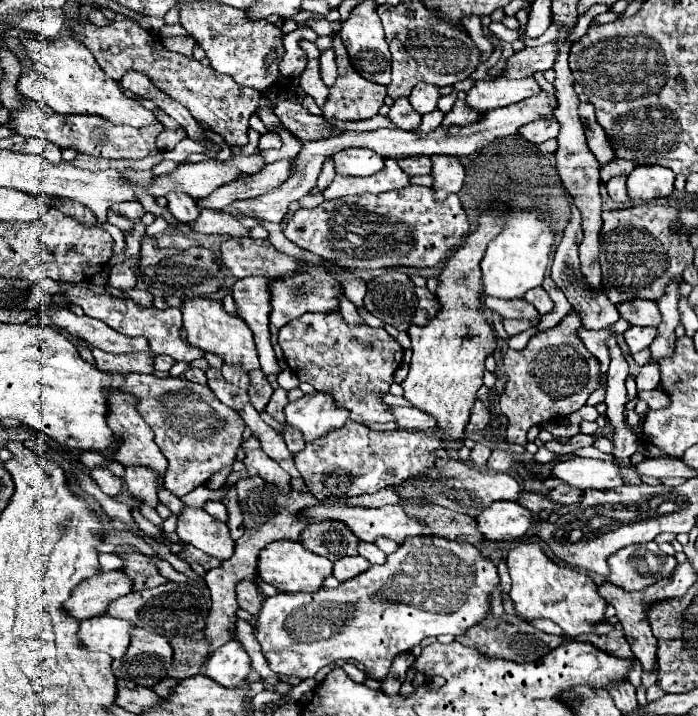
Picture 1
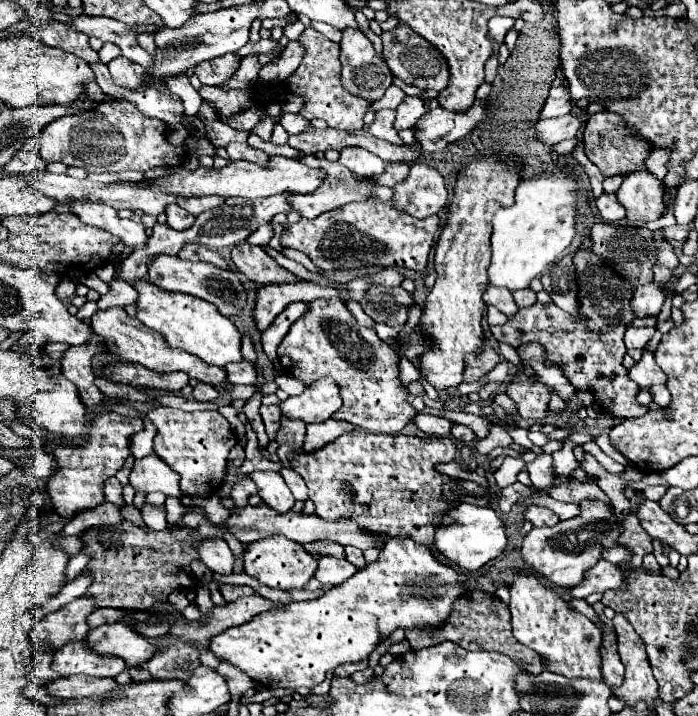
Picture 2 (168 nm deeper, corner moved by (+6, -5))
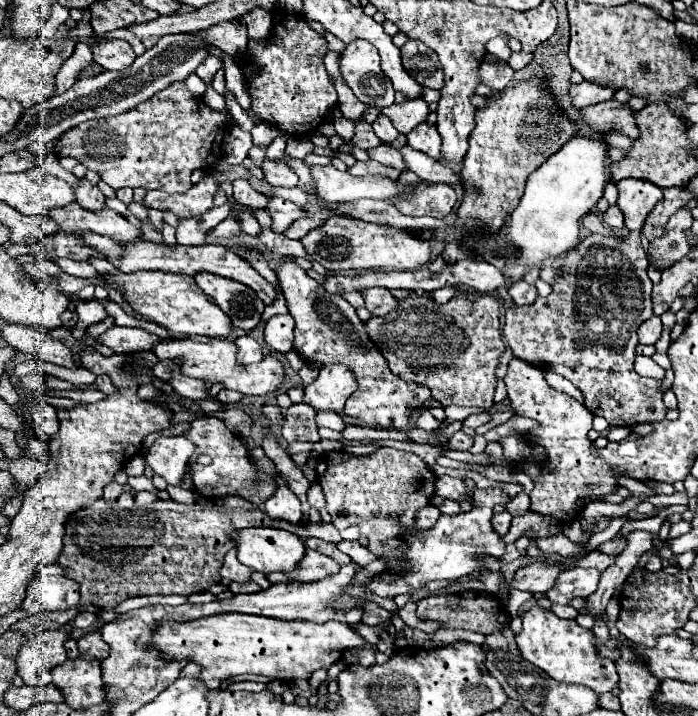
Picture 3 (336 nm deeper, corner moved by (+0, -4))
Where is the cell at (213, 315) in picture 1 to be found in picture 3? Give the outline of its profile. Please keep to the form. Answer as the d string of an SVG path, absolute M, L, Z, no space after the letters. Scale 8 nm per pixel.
M138 271L138 273L108 273L104 277L110 287L124 295L136 315L166 327L174 337L206 335L206 337L230 337L230 317L198 289L190 275L162 273L162 271Z

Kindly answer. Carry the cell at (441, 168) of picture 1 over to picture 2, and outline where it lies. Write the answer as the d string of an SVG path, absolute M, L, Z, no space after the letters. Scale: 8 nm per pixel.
M424 162L414 164L408 178L396 184L392 190L392 206L414 218L428 218L438 214L448 202L444 178Z

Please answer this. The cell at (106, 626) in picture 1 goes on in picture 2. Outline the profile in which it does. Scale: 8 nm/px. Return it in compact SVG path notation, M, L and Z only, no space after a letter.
M84 640L72 642L64 646L64 650L54 654L52 670L60 674L60 678L68 678L74 674L88 674L96 678L116 678L120 672L124 672L124 660L118 656L100 658L94 654L88 646L84 646Z

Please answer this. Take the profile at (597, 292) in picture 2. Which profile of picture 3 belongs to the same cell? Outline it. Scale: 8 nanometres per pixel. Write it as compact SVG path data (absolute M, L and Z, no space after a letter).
M630 231L626 237L614 239L604 235L590 235L576 249L572 249L560 267L562 281L552 285L548 297L536 299L534 305L510 307L502 327L504 339L514 357L532 363L542 371L554 371L574 383L584 393L584 405L604 417L610 425L638 425L662 421L666 405L662 403L660 381L642 377L634 371L634 357L638 327L652 317L652 281L648 277L648 259L640 245L640 233Z

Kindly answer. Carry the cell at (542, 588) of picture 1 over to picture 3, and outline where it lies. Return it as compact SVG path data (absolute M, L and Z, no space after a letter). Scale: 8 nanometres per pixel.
M530 605L522 615L522 631L516 635L518 649L526 661L546 671L552 679L562 683L580 683L596 693L612 691L618 683L618 673L614 661L606 661L604 657L598 657L598 649L594 645L596 637L592 629L580 627L576 621L566 621L556 617L552 611Z

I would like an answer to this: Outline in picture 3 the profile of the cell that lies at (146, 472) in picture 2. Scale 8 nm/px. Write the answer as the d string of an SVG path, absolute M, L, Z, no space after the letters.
M160 437L146 449L146 465L154 475L160 475L168 485L182 485L186 475L186 463L194 455L194 445L184 437Z

